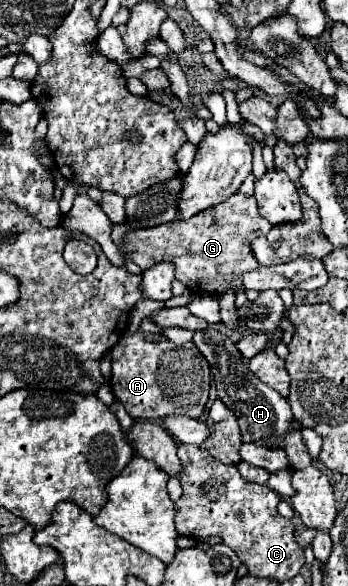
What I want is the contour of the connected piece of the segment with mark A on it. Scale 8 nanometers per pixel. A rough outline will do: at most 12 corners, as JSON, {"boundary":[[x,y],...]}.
{"boundary":[[124,337],[110,387],[132,419],[198,419],[210,365],[192,341]]}

